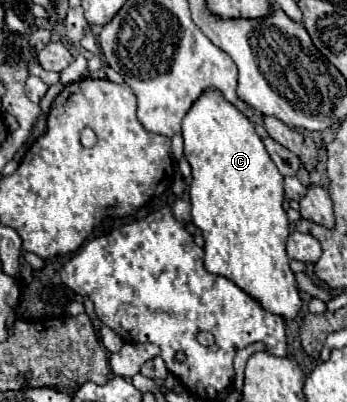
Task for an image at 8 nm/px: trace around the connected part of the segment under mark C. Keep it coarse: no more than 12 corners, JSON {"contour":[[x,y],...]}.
{"contour":[[217,88],[183,118],[205,268],[293,320],[283,176]]}

